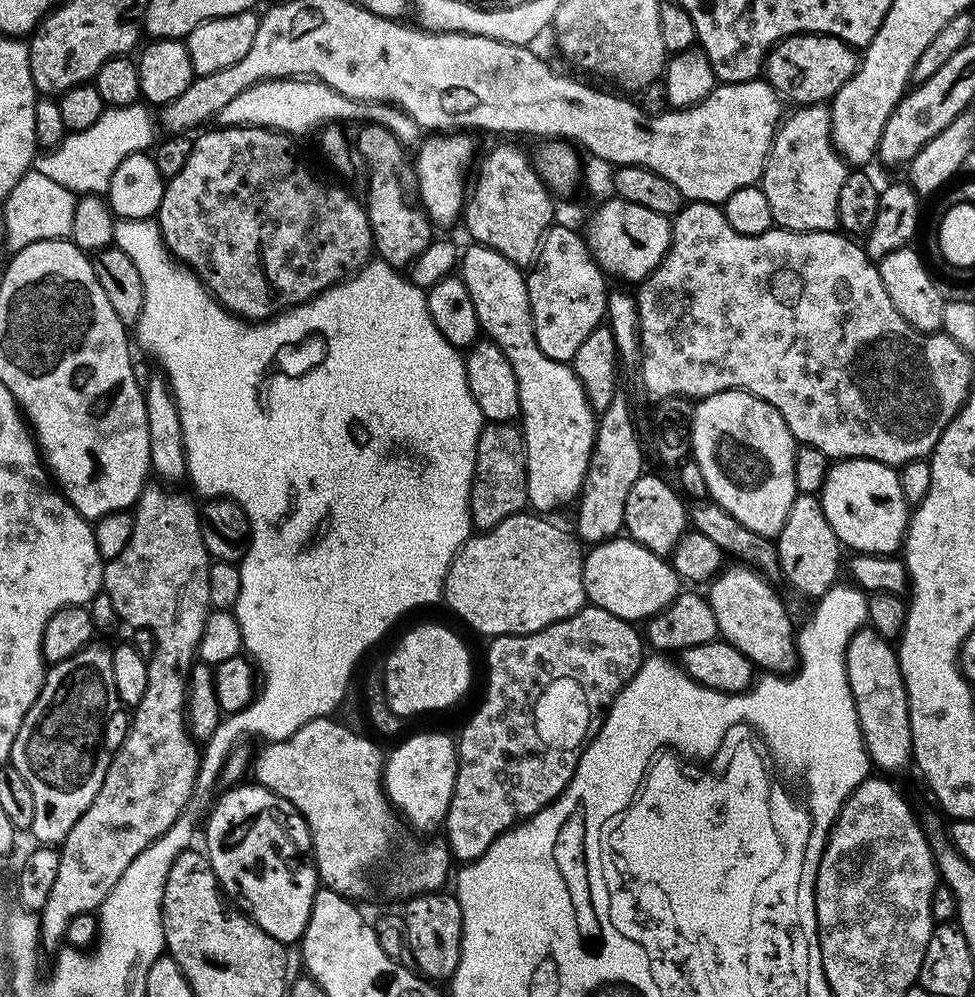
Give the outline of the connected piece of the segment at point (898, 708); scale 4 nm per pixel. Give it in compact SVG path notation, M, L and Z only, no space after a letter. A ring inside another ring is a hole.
M865 626L848 639L844 661L869 761L884 774L902 771L913 759L908 699L897 649L871 626Z

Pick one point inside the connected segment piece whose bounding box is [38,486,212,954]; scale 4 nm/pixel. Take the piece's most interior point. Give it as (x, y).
(160, 582)

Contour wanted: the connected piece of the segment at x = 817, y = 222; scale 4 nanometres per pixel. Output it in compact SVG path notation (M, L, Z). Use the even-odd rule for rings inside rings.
M805 104L783 117L758 184L770 206L773 225L792 232L830 232L839 225L838 193L850 171L832 144L832 114L824 104Z

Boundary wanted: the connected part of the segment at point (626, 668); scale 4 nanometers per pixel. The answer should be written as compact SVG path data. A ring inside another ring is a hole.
M585 606L570 618L554 622L537 632L531 632L525 636L497 636L489 643L492 645L488 648L488 689L484 692L484 701L481 702L480 709L465 722L464 729L460 732L460 740L458 736L456 781L450 798L450 806L447 814L444 815L442 825L443 831L448 831L448 837L446 837L448 850L457 861L471 862L477 860L503 832L508 832L511 828L522 823L523 820L528 820L534 814L538 814L538 810L542 810L547 804L553 804L564 793L566 786L574 778L576 767L580 761L580 754L586 741L603 724L608 709L616 701L616 695L630 683L636 676L636 672L644 664L646 644L641 633L637 629L636 633L632 628L635 627L629 621L610 614L610 610Z

